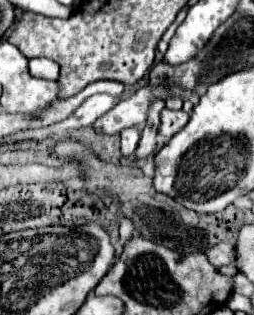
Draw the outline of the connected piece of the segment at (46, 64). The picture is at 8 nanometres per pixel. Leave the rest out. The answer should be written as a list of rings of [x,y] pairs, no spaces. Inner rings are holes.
[[[32,58],[28,62],[28,68],[34,78],[46,78],[46,80],[56,80],[60,66],[48,58]]]

